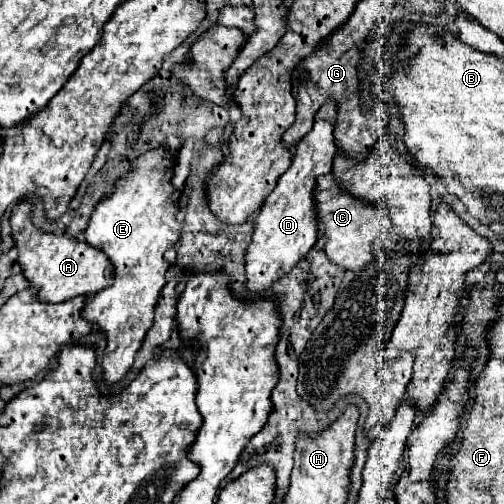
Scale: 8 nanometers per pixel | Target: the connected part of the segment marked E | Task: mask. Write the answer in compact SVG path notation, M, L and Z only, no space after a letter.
M164 146L138 156L130 172L116 182L114 192L98 202L86 228L86 242L100 248L116 270L114 284L94 294L84 308L84 318L96 322L108 338L104 356L104 382L108 384L122 380L130 370L146 330L152 326L154 308L166 284L170 264L164 252L180 240L180 200L172 198L178 190L172 184L174 168L176 156Z

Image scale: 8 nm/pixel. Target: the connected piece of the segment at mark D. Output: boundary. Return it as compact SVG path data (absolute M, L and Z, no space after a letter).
M326 102L316 114L314 128L296 144L292 166L278 178L276 188L264 200L254 224L252 244L246 250L248 290L260 292L272 286L272 282L282 278L282 274L288 274L288 270L292 270L316 244L318 214L316 214L314 188L316 188L316 178L332 170L332 162L338 152L336 140L332 134L334 124L336 124L336 104Z

